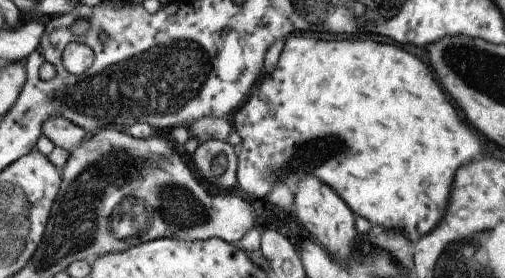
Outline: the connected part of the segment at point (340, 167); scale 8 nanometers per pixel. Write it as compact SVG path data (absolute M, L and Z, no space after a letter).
M290 34L286 38L278 64L274 66L274 72L264 74L262 82L250 92L248 100L232 114L232 130L240 136L242 144L238 146L238 168L236 168L236 184L238 190L244 196L254 196L254 200L266 200L266 196L276 188L276 184L298 184L306 176L316 176L320 182L324 182L328 188L332 188L344 202L350 206L350 210L366 220L370 220L374 230L402 230L402 234L416 244L422 234L432 230L436 222L442 216L442 208L448 200L448 188L454 176L454 170L480 152L480 138L474 130L470 130L462 118L458 116L452 102L444 96L444 92L434 82L430 70L426 64L422 64L418 58L410 56L408 52L400 50L394 44L386 42L370 42L370 40L314 40L302 34Z

